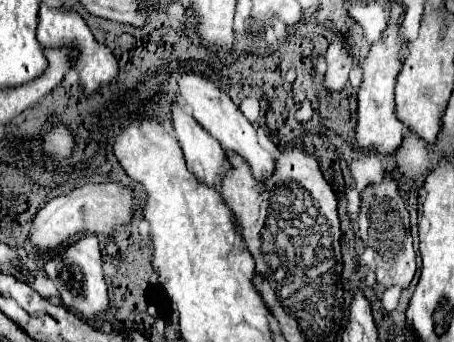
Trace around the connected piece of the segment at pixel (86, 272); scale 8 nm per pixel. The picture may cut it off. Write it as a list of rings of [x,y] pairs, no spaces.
[[[84,235],[82,239],[64,247],[64,251],[58,251],[56,255],[48,257],[48,261],[44,263],[46,275],[52,281],[56,281],[62,303],[78,311],[84,319],[92,319],[94,315],[108,311],[108,287],[100,263],[102,263],[102,253],[96,235]]]

